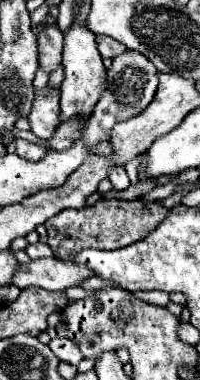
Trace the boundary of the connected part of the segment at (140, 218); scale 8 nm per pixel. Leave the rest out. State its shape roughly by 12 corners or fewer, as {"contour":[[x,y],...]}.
{"contour":[[97,201],[47,219],[49,247],[121,249],[147,237],[161,201]]}

